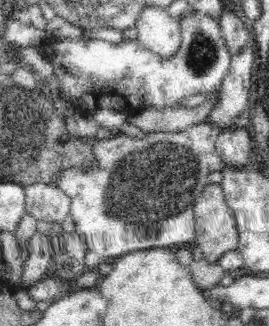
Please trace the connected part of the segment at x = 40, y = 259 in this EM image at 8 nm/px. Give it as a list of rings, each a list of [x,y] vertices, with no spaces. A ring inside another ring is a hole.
[[[35,232],[29,240],[28,257],[22,266],[22,285],[19,288],[29,288],[36,281],[43,279],[43,274],[49,273],[49,262],[53,257],[54,249],[49,236]]]

